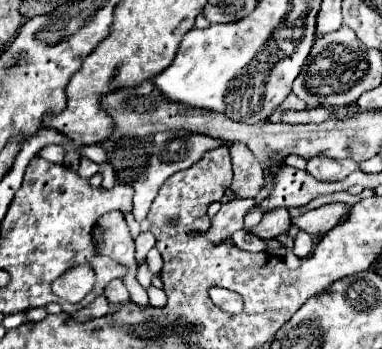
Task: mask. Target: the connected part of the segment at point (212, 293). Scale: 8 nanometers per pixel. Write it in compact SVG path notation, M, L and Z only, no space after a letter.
M213 287L209 289L209 297L213 299L213 303L217 303L217 307L221 307L225 313L237 315L241 313L241 295L223 287Z

